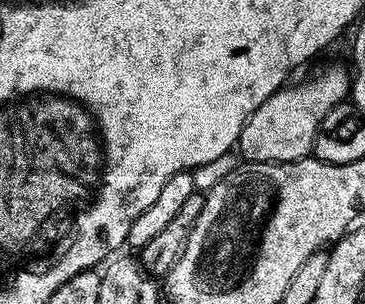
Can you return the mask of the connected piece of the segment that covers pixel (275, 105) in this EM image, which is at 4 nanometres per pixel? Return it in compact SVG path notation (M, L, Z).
M327 68L320 76L304 84L292 83L274 92L247 120L241 130L237 152L252 164L284 164L312 155L315 135L324 127L327 115L349 96L349 72L343 68Z

